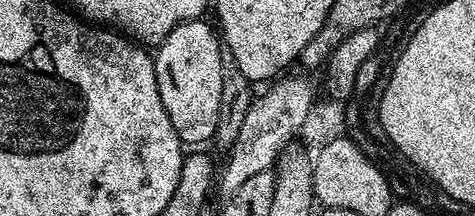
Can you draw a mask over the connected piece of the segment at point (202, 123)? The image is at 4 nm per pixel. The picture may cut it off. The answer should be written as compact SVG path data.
M183 21L164 37L154 53L162 107L166 107L178 139L188 147L200 147L203 141L215 138L222 107L222 41L206 22Z

